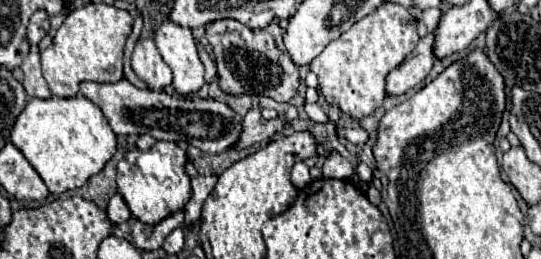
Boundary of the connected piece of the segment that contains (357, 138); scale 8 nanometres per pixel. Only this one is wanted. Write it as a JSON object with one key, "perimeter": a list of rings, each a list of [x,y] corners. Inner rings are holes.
{"perimeter":[[[337,127],[336,131],[339,136],[344,137],[346,140],[357,145],[358,144],[363,145],[369,139],[369,135],[362,128],[350,129],[344,127]]]}

